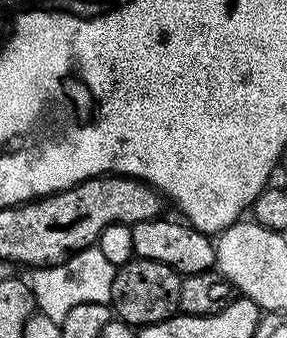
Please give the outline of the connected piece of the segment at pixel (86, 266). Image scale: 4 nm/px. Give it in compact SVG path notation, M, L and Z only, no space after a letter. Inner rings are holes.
M93 244L86 250L79 250L77 254L56 266L33 269L31 274L30 285L32 295L36 298L36 309L55 322L66 320L66 312L70 312L70 308L75 308L77 304L102 304L112 301L116 267L110 264L110 260L106 260L106 256L102 256L99 245Z

